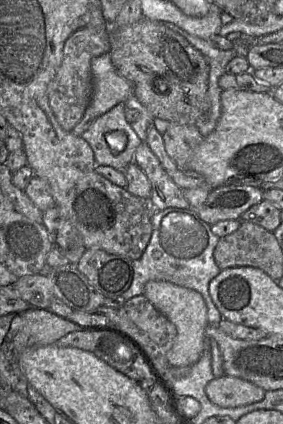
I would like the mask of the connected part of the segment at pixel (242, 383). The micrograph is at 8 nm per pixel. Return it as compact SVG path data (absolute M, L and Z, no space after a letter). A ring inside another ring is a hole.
M227 375L211 380L206 385L205 392L213 404L222 408L236 408L260 402L266 393L249 381Z

